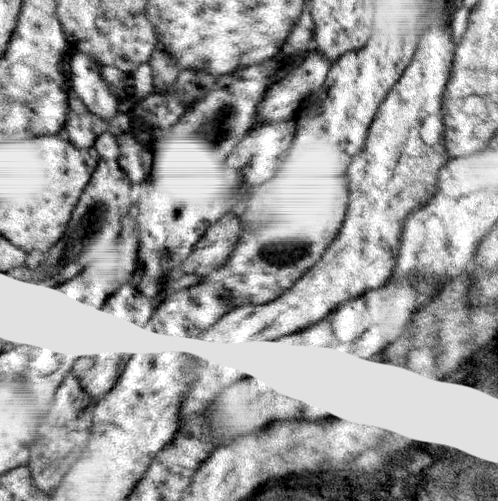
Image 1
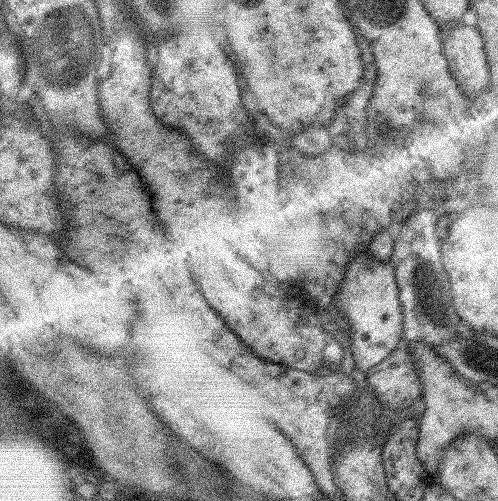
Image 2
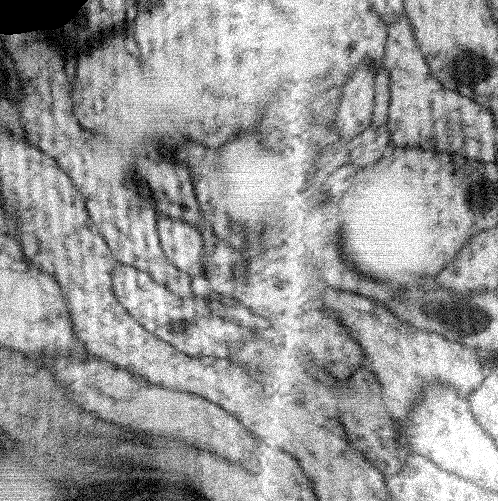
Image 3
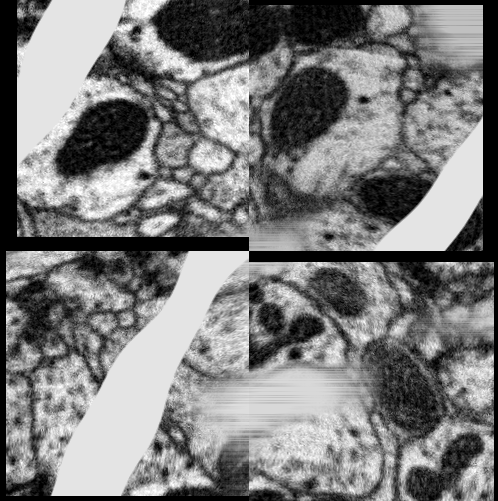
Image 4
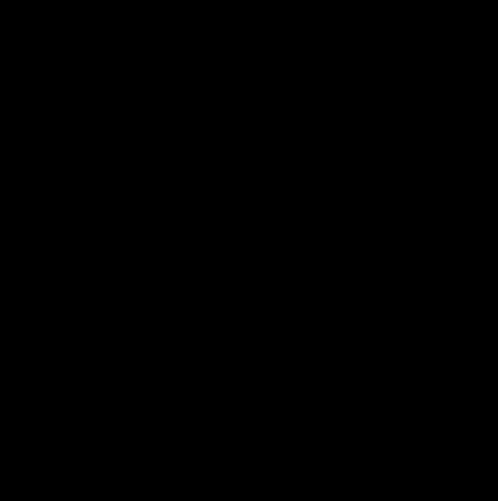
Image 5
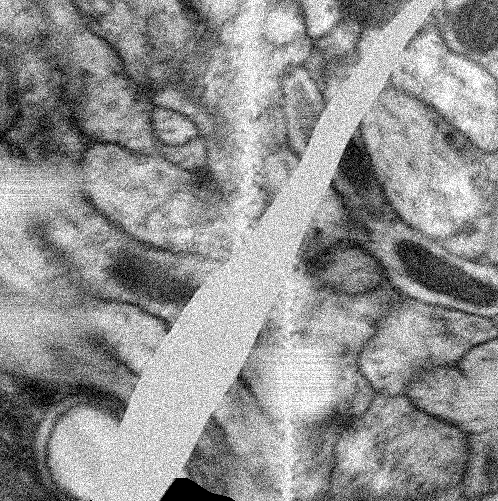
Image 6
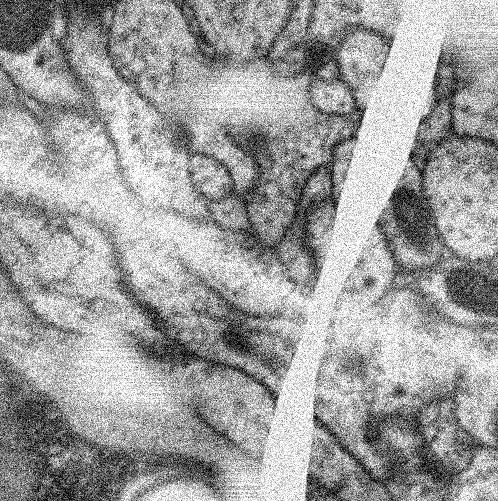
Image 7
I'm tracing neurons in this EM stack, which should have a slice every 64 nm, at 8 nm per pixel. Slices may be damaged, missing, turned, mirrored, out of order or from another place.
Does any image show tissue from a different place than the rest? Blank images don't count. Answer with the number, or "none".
4

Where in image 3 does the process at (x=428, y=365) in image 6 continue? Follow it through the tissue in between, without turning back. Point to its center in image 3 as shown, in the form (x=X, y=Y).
(x=404, y=358)

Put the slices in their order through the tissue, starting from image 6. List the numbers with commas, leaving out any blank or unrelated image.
6, 7, 2, 3, 1

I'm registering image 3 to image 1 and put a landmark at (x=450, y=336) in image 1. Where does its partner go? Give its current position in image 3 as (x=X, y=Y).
(x=1, y=392)

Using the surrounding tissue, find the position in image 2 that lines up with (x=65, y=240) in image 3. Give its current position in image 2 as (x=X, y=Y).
(x=112, y=236)

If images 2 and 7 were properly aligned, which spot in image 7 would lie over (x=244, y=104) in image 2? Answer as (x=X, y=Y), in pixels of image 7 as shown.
(x=194, y=47)

